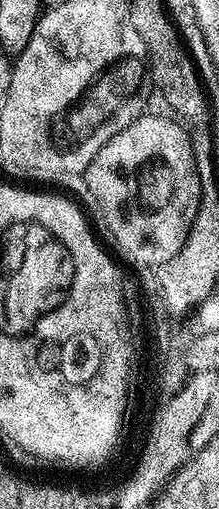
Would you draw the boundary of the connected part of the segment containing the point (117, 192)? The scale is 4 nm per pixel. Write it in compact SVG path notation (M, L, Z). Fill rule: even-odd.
M153 113L141 115L135 123L128 125L128 129L116 133L116 137L112 137L112 141L108 141L108 145L104 145L104 149L100 149L100 153L94 158L90 168L84 172L86 187L90 190L87 191L89 198L101 201L102 208L104 208L108 213L108 218L110 218L112 230L118 235L120 241L124 241L124 247L120 254L121 258L124 259L128 255L136 256L138 267L155 267L155 269L161 269L166 266L168 261L172 261L172 257L176 257L176 253L180 253L184 241L188 241L188 233L192 229L192 223L196 221L196 213L202 204L200 177L198 176L196 161L194 160L196 148L190 144L190 139L192 140L191 132L181 122L175 121L173 118L170 119L165 119L162 115L153 115Z

